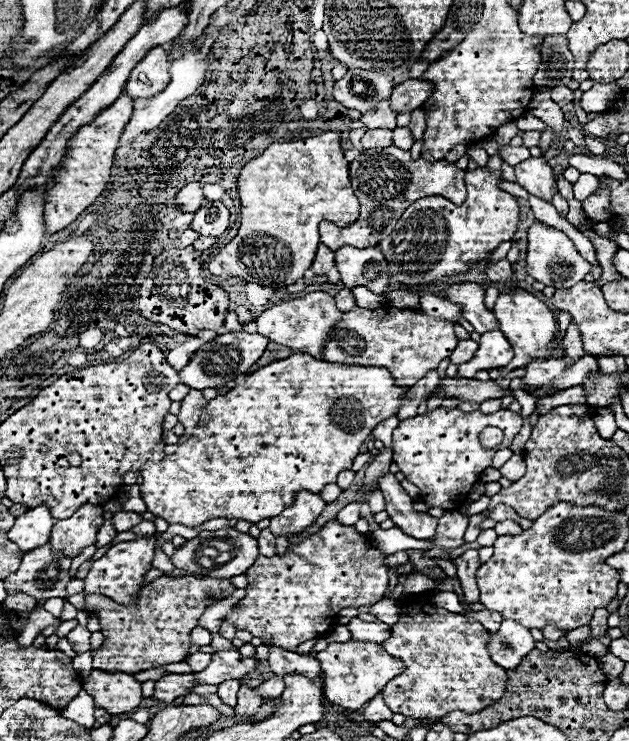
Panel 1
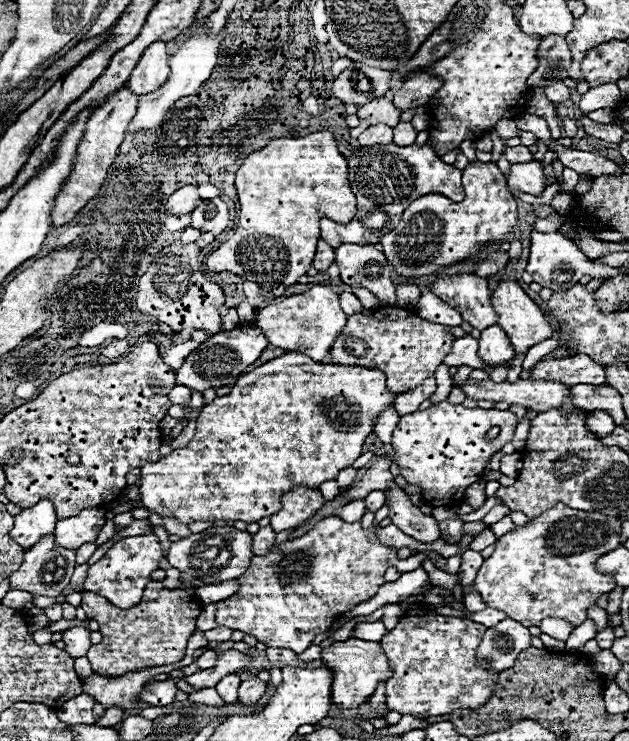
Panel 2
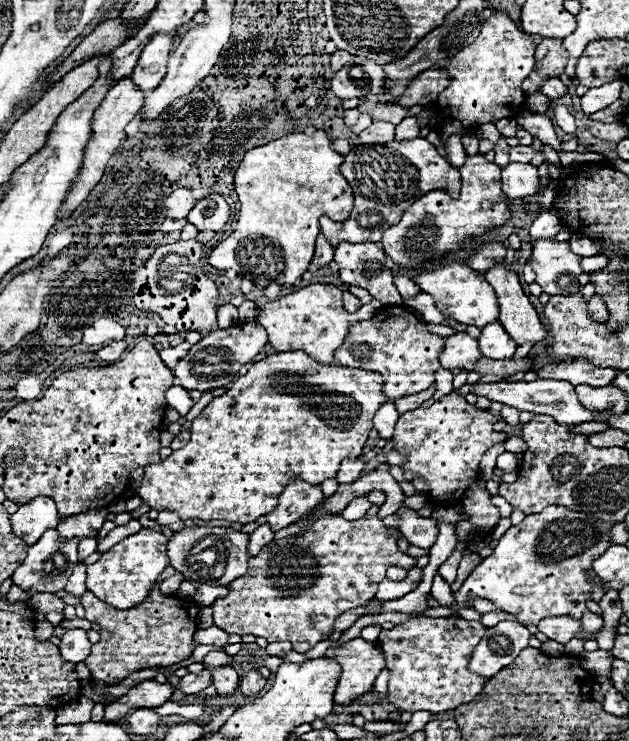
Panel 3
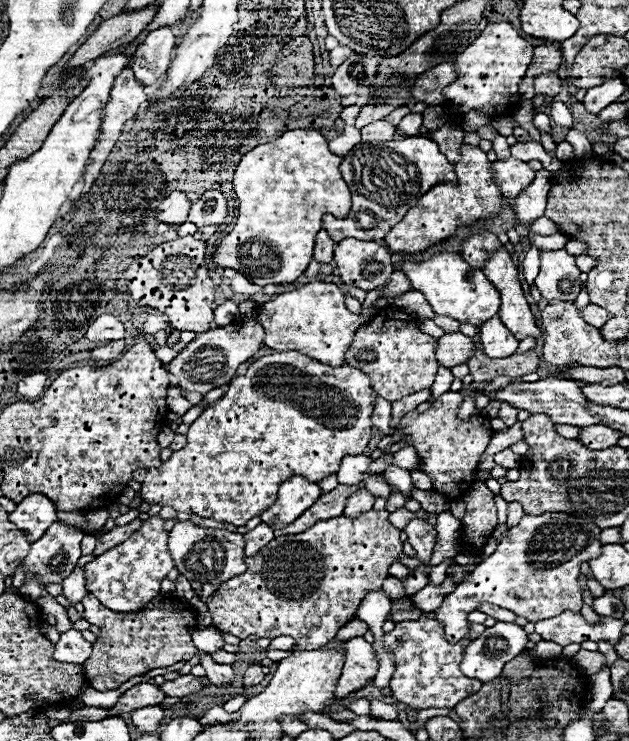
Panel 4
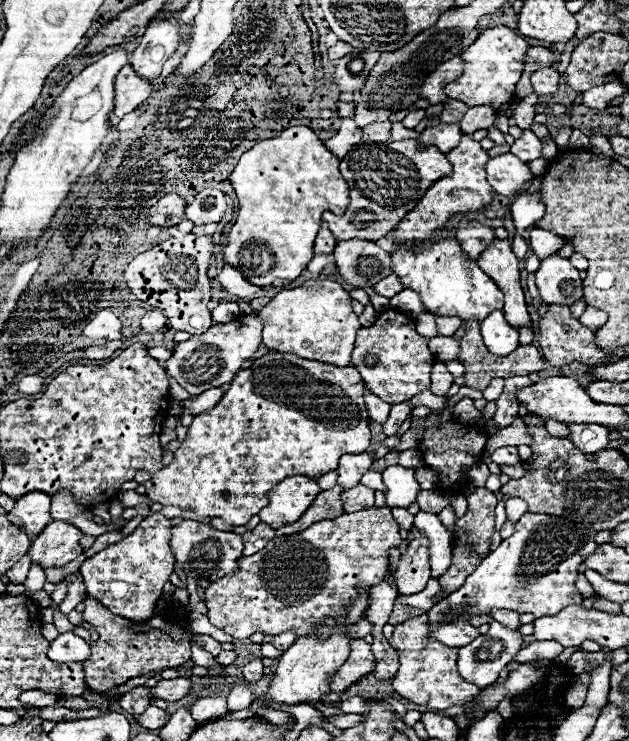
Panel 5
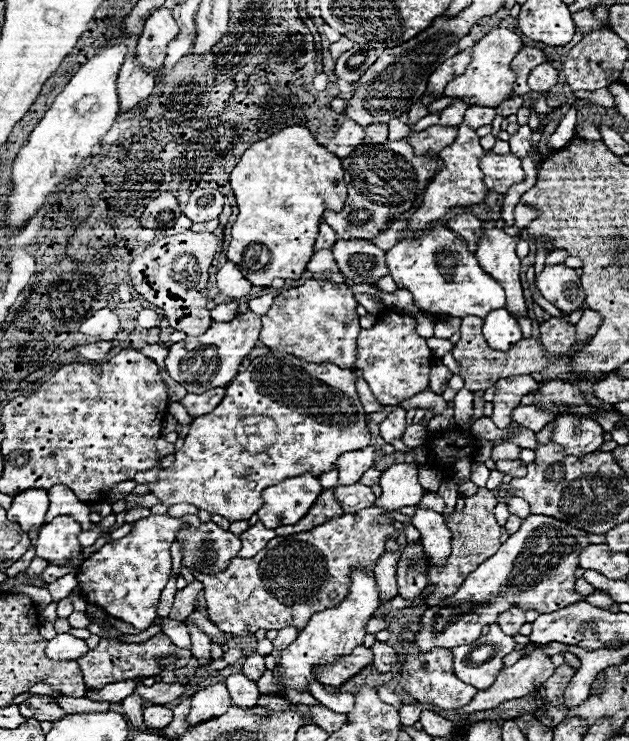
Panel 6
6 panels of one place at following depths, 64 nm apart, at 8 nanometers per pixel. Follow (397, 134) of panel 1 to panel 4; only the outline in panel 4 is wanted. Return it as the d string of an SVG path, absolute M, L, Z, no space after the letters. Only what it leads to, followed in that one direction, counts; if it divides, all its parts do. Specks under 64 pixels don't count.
M408 114L398 126L406 136L418 136L418 128L422 126L422 114Z

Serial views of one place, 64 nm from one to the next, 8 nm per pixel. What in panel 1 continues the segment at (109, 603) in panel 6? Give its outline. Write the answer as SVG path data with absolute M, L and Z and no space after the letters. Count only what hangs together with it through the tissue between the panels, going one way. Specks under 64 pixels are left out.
M136 538L130 542L120 542L114 544L100 560L92 562L92 568L86 576L86 594L102 594L108 596L110 600L118 602L118 604L130 604L136 600L138 590L144 582L146 572L152 568L152 560L156 554L156 538Z

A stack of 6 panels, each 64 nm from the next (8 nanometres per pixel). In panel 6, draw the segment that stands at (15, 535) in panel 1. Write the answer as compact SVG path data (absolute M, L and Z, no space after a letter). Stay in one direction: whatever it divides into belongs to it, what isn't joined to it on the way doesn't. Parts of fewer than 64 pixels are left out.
M30 488L14 496L14 502L8 510L8 518L20 524L22 530L42 528L44 526L44 514L48 508L48 492L42 488Z

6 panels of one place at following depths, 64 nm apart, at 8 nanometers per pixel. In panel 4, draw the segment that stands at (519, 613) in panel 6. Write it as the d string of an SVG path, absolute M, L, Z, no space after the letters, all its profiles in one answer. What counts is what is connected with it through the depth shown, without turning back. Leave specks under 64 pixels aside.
M482 604L478 610L488 614L488 616L492 616L492 618L496 618L496 620L500 620L500 622L514 622L514 618L516 618L514 612L498 608L498 606L492 606L492 604Z

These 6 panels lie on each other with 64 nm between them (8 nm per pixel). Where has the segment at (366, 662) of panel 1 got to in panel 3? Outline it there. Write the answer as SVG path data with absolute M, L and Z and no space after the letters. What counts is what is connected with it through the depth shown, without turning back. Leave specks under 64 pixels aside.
M362 638L332 648L330 656L334 656L342 666L342 676L334 694L336 704L350 704L354 698L372 690L376 676L386 664L382 650Z

